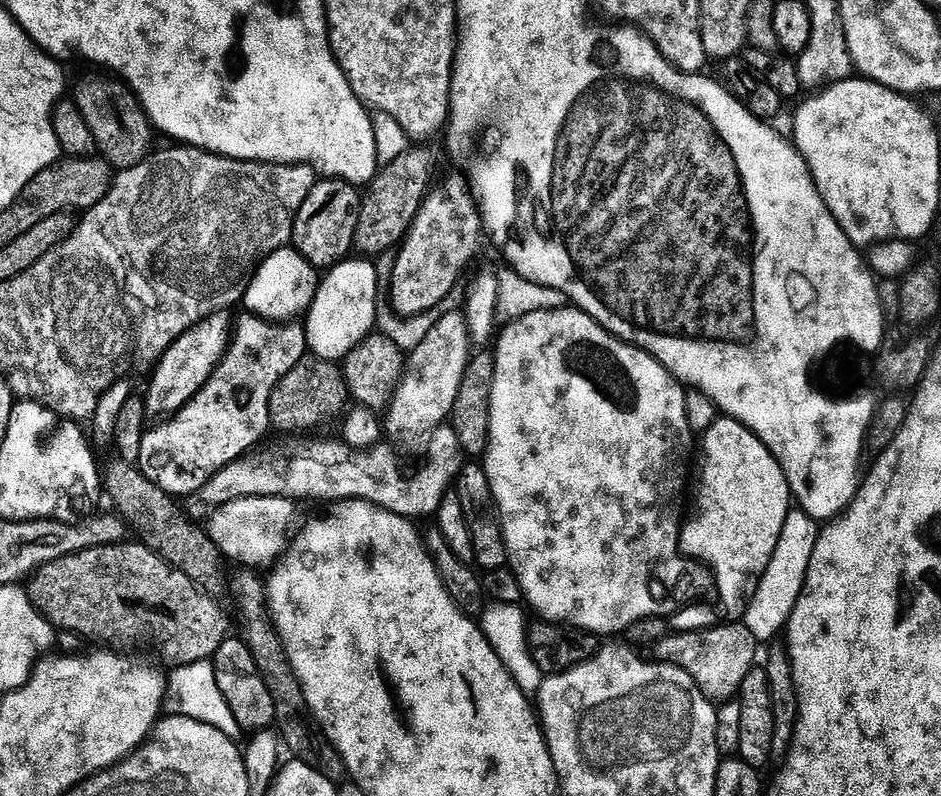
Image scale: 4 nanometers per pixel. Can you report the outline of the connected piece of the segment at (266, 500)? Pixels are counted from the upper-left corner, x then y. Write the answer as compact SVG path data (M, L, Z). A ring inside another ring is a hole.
M244 497L217 507L216 515L206 526L206 531L227 561L234 561L244 568L259 568L279 557L285 547L284 529L290 522L291 501L280 497Z

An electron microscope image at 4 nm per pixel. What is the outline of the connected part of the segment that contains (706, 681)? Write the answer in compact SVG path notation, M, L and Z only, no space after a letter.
M743 623L710 626L697 631L681 631L669 634L653 645L651 659L655 663L673 664L689 675L697 695L719 704L739 693L749 670L755 667L757 643Z

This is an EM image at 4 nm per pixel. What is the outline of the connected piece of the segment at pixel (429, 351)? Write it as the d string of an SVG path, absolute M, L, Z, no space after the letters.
M448 312L442 315L438 322L429 331L428 329L421 335L421 340L412 351L409 351L405 361L405 370L398 385L394 397L388 406L384 416L384 428L394 436L408 436L416 434L418 436L427 435L434 428L443 425L452 415L454 402L460 392L461 380L468 367L469 357L448 356L450 354L464 354L470 347L470 335L465 317L461 313Z

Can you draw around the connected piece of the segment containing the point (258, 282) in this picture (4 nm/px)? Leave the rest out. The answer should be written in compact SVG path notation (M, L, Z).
M285 246L261 261L248 284L243 307L251 315L271 323L288 322L296 315L305 313L314 301L320 276L312 264L306 262L296 250Z

